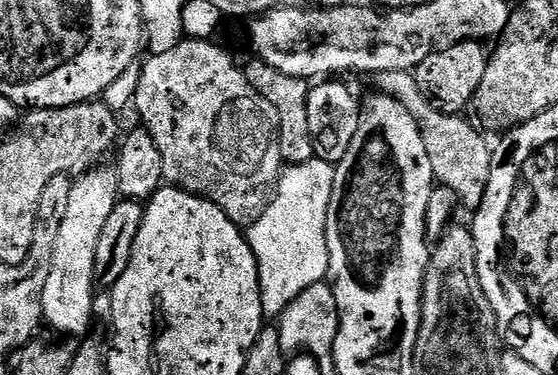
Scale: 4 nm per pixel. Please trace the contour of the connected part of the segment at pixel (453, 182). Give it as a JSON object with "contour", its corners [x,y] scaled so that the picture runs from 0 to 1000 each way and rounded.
{"contour":[[[740,189],[679,192],[672,200],[672,216],[677,237],[692,243],[701,261],[711,264],[704,269],[733,296],[753,339],[756,360],[762,363],[765,408],[772,419],[778,480],[812,504],[821,517],[828,555],[860,552],[873,515],[873,483],[880,472],[884,427],[880,381],[867,371],[871,363],[853,336],[848,341],[837,320],[826,317],[833,312],[824,304],[799,301],[771,275],[767,259],[756,248],[754,224],[749,221]]]}

